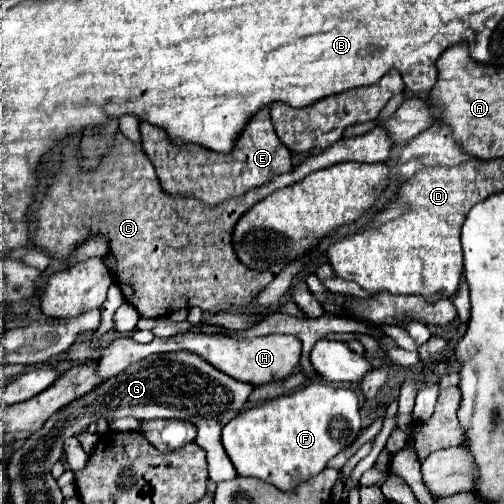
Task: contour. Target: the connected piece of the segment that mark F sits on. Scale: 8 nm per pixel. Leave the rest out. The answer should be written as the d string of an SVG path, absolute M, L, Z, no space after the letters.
M315 382L241 412L223 428L223 446L237 474L255 476L285 492L325 470L327 462L349 448L359 432L361 414L355 392Z

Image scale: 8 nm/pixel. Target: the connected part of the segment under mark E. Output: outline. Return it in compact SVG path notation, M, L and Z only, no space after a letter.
M269 108L259 110L251 118L251 122L245 126L241 136L237 138L233 152L229 152L229 154L217 154L217 152L211 152L197 144L177 146L169 140L169 136L161 128L151 126L147 122L141 122L141 138L143 138L143 152L155 166L157 176L161 180L161 188L167 194L193 196L209 208L217 206L229 198L243 196L251 188L263 186L267 182L271 182L275 176L287 174L293 170L291 152L277 138L275 128L271 124Z

